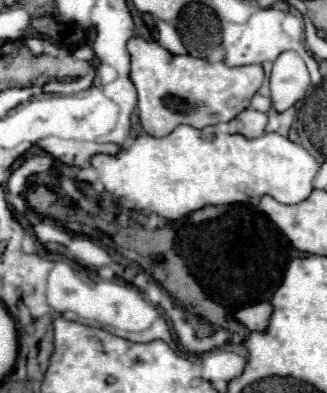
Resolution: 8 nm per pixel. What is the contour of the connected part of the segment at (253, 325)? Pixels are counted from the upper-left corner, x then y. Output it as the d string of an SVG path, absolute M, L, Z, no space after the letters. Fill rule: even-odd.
M263 302L263 304L253 304L247 308L241 308L233 314L233 318L241 324L245 324L249 330L265 330L269 324L269 316L271 316L271 304Z

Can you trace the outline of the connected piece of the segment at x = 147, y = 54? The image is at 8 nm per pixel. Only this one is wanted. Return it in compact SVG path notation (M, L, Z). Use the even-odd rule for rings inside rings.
M131 38L127 50L131 54L131 80L139 92L137 112L143 130L151 136L167 136L181 124L205 128L229 122L249 106L263 82L263 68L257 64L229 68L223 62L211 64L189 54L173 56L157 42L143 38Z

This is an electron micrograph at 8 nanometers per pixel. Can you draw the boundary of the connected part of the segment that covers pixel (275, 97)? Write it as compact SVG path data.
M283 52L275 62L269 78L271 88L271 104L277 112L285 112L287 108L299 102L309 88L309 72L305 62L297 52Z

